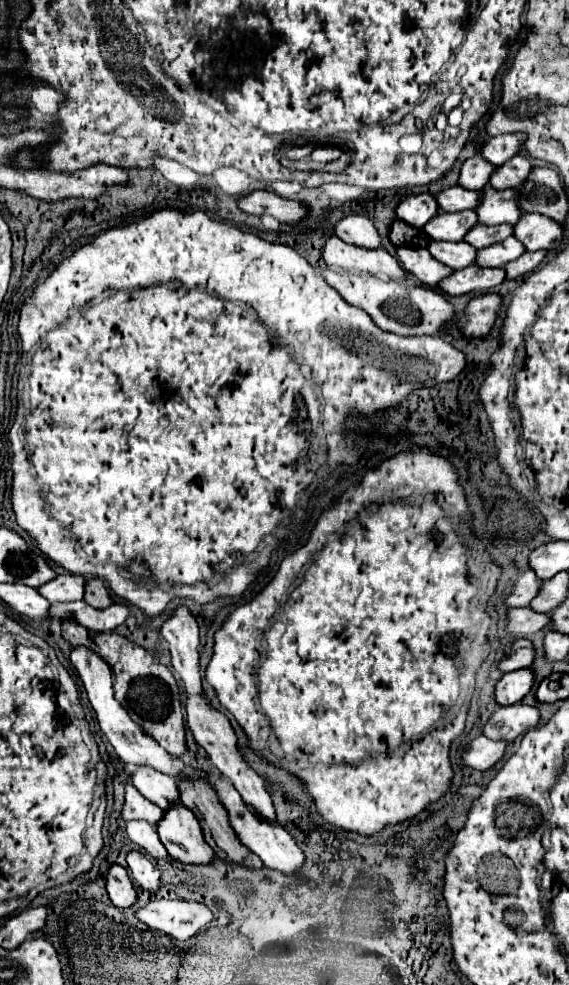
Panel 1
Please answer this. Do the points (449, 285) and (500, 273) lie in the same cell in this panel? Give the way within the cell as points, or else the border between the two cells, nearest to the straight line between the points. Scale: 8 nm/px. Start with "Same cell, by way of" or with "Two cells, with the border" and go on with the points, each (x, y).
Same cell, by way of (454, 287)

